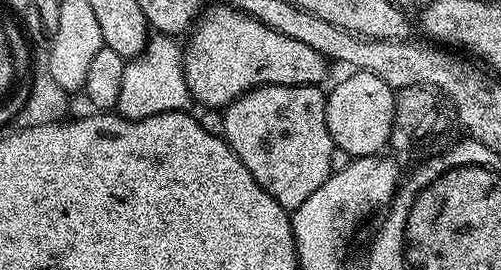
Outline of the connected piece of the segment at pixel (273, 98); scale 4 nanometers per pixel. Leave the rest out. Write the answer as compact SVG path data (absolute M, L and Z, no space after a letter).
M260 86L224 107L223 137L255 180L285 210L294 211L329 179L335 147L325 119L326 91L315 86Z

